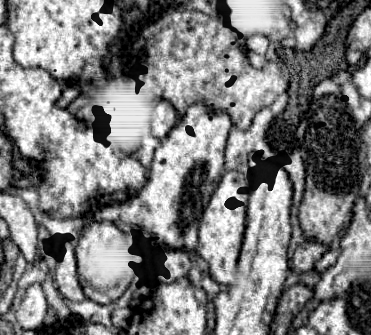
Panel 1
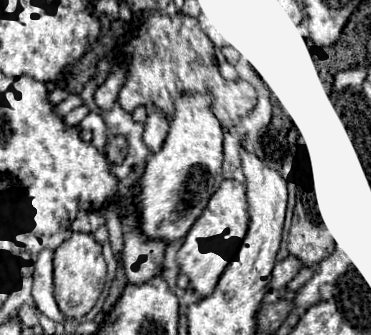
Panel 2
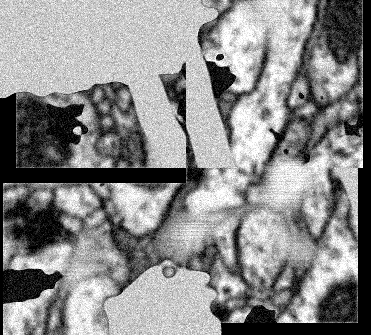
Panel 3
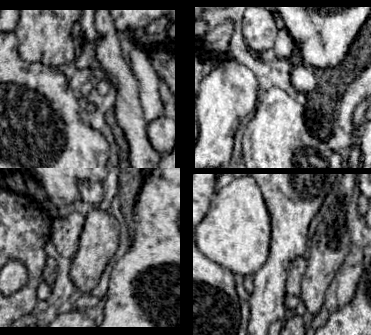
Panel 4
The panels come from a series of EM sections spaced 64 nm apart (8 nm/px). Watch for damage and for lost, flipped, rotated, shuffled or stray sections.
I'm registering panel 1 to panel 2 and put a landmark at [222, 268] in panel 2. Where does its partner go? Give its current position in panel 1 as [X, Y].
[238, 256]

